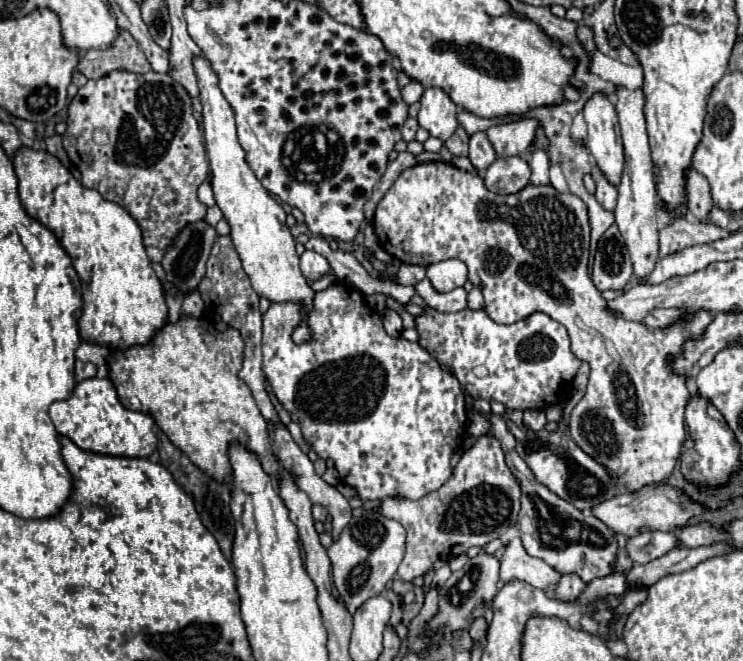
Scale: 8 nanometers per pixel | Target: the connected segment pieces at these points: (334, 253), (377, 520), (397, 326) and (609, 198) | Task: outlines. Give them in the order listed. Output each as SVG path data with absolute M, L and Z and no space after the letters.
M311 236L309 242L305 244L307 250L315 250L319 252L321 256L327 258L327 262L331 264L337 280L345 286L351 286L359 292L363 292L365 296L371 296L371 294L385 294L389 298L393 298L395 302L403 302L407 304L413 296L415 296L415 288L413 286L401 286L393 280L387 280L387 278L381 278L381 276L371 276L357 260L351 252L347 250L331 250L329 248L329 242L321 236Z
M365 512L361 518L351 518L327 552L333 564L333 584L345 608L353 614L365 600L379 596L387 582L393 580L405 554L405 528L381 512Z
M385 310L383 312L383 324L385 324L385 330L391 334L399 334L403 330L403 324L401 324L401 316L399 314L391 314L391 310Z
M595 170L593 180L597 182L597 190L595 190L595 198L607 208L613 210L615 202L617 202L617 188L613 184L609 184L609 180L605 180L605 174L601 170Z

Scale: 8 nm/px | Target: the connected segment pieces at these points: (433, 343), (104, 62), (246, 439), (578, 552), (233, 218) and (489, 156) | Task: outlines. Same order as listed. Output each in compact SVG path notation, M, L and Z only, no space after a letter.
M425 310L423 316L415 318L419 344L429 350L441 364L447 364L459 384L477 400L497 400L507 408L519 410L543 410L541 406L551 406L555 402L563 402L573 386L573 378L581 366L581 362L571 354L569 336L563 324L555 322L543 312L535 312L525 320L519 320L511 326L495 324L485 310L461 310L455 314L441 314L437 310Z
M119 28L117 40L107 50L87 50L79 62L79 72L87 78L101 78L111 70L129 70L135 74L151 70L137 40L133 40L133 36L123 28Z
M181 316L175 324L167 322L147 344L131 346L127 350L111 350L109 354L109 380L117 388L117 396L121 404L129 410L139 410L157 422L157 426L169 436L169 440L181 448L195 466L199 466L205 474L215 480L223 480L231 474L227 448L231 442L241 442L255 454L259 454L263 468L269 476L279 476L279 462L273 456L271 440L267 434L267 422L261 416L247 384L237 376L241 370L241 356L245 350L245 342L235 328L227 328L227 332L217 332L213 326L205 326L203 318Z
M491 414L491 434L501 442L509 470L521 480L523 496L521 496L521 512L517 524L523 548L529 552L529 556L545 560L551 568L557 568L557 572L563 576L565 572L577 572L577 576L581 576L581 580L587 584L589 580L609 576L609 572L613 572L617 564L615 534L601 520L597 520L595 516L585 516L573 504L561 500L557 494L553 494L549 488L545 488L535 480L527 464L513 450L515 436L507 430L505 418L501 414Z
M199 54L193 58L193 66L199 82L199 100L203 106L203 134L211 168L211 188L217 206L231 226L231 240L243 262L243 270L247 272L253 290L259 296L265 296L269 302L291 300L309 308L315 292L299 270L295 240L285 224L287 214L257 180L253 168L249 168L245 150L237 140L233 108L229 108L229 102L225 96L221 96L221 88L217 88L217 74L213 72L209 60Z
M477 132L477 134L471 136L471 140L469 140L469 160L479 172L489 168L489 164L493 164L493 160L497 160L497 154L493 152L493 144L485 136L485 132Z

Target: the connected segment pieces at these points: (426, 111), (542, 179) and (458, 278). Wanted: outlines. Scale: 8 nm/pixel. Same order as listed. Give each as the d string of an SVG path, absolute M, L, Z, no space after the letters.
M427 88L421 96L421 110L419 110L419 126L425 128L431 136L439 140L447 140L457 124L457 106L441 88Z
M539 150L539 154L533 154L531 162L531 184L541 186L549 182L549 158L545 150Z
M443 260L427 266L427 280L437 292L451 292L467 282L467 266L461 260Z

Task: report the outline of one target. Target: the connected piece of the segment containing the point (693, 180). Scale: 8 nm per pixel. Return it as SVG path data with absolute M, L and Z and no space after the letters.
M695 168L685 170L685 200L687 200L689 212L697 220L705 222L709 210L713 208L713 200L709 192L709 182Z

